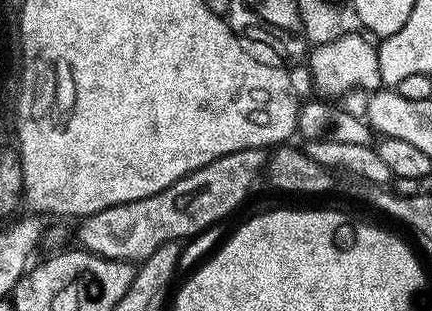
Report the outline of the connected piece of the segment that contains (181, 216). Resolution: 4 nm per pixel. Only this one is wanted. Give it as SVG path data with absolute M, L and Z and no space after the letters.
M251 147L250 149L238 149L238 153L226 153L210 165L202 165L202 169L191 171L186 177L174 181L162 193L154 193L154 197L142 197L142 201L130 201L122 205L114 205L110 209L102 209L102 213L83 216L79 220L80 228L74 231L76 239L83 250L100 255L103 259L117 259L126 261L133 265L150 257L154 249L158 249L167 243L185 241L191 235L196 235L199 231L204 231L207 227L215 225L219 219L224 219L227 215L232 215L244 203L244 198L252 191L252 186L256 183L256 178L261 178L266 167L266 155L261 148Z

